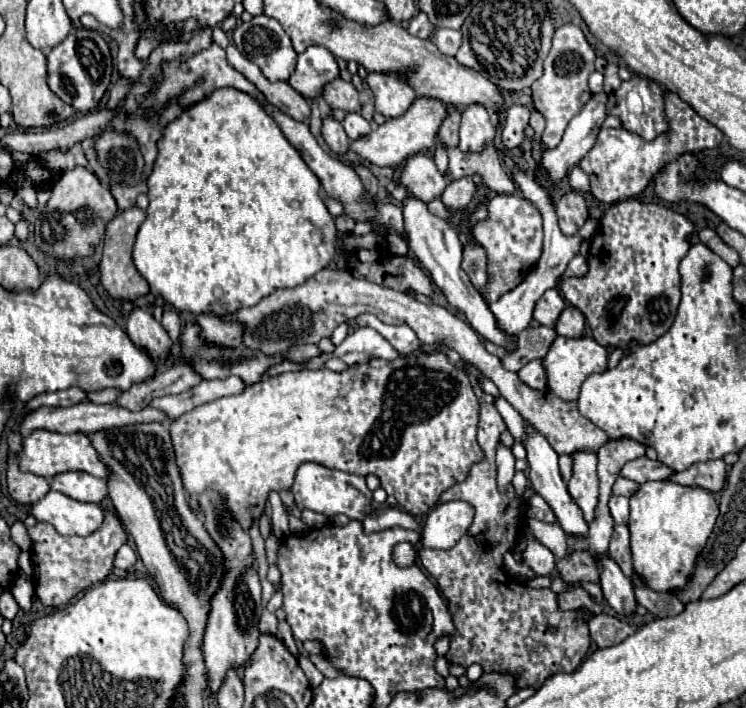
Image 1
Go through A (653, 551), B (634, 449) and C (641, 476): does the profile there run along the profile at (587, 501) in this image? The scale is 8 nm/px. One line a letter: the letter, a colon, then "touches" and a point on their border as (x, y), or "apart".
A: apart
B: touches (596, 461)
C: apart

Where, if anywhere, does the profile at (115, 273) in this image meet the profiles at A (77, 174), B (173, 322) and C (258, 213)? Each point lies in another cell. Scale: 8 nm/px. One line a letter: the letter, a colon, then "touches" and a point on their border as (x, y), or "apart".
A: touches (107, 224)
B: apart
C: touches (132, 256)

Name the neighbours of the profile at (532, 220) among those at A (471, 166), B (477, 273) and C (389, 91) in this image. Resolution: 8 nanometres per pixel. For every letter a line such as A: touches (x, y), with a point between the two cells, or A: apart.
A: touches (505, 194)
B: touches (486, 261)
C: apart

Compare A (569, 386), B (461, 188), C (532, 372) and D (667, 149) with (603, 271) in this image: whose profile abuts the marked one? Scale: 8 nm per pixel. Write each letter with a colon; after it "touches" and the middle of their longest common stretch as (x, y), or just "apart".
A: touches (597, 341)
B: apart
C: apart
D: touches (623, 199)

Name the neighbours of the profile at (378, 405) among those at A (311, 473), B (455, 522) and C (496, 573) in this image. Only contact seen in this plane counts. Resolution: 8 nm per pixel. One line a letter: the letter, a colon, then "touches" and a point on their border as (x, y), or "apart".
A: touches (325, 467)
B: touches (430, 510)
C: touches (475, 462)

